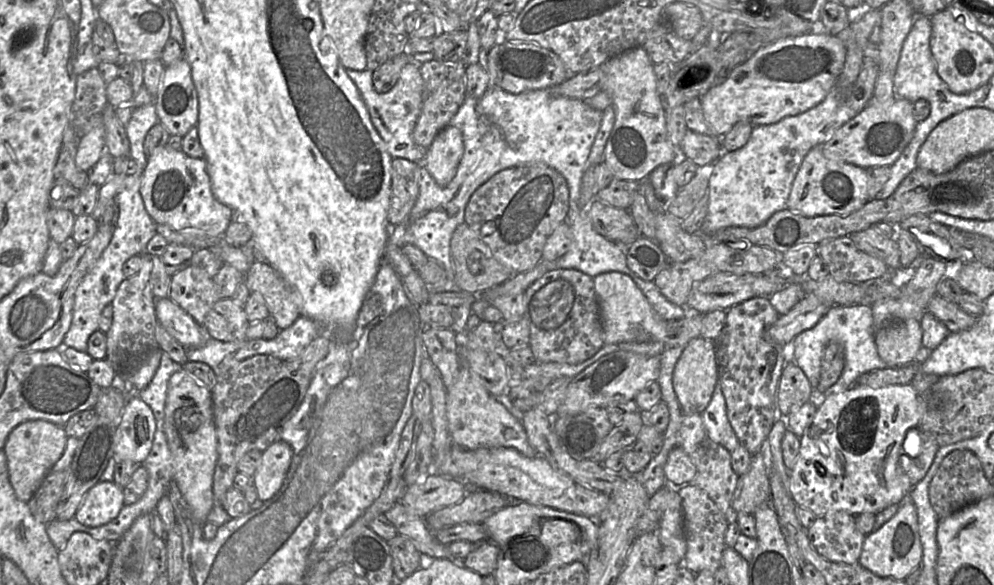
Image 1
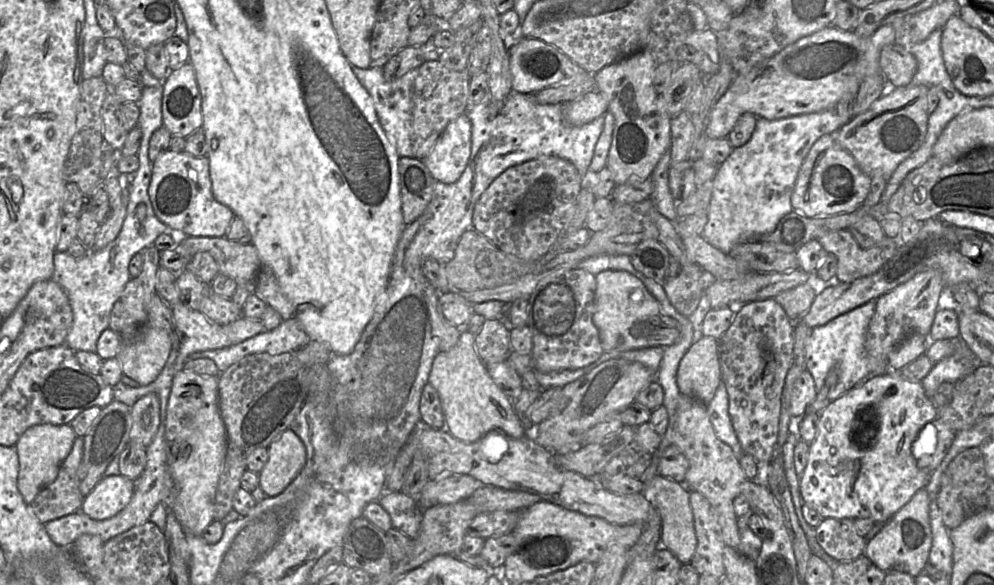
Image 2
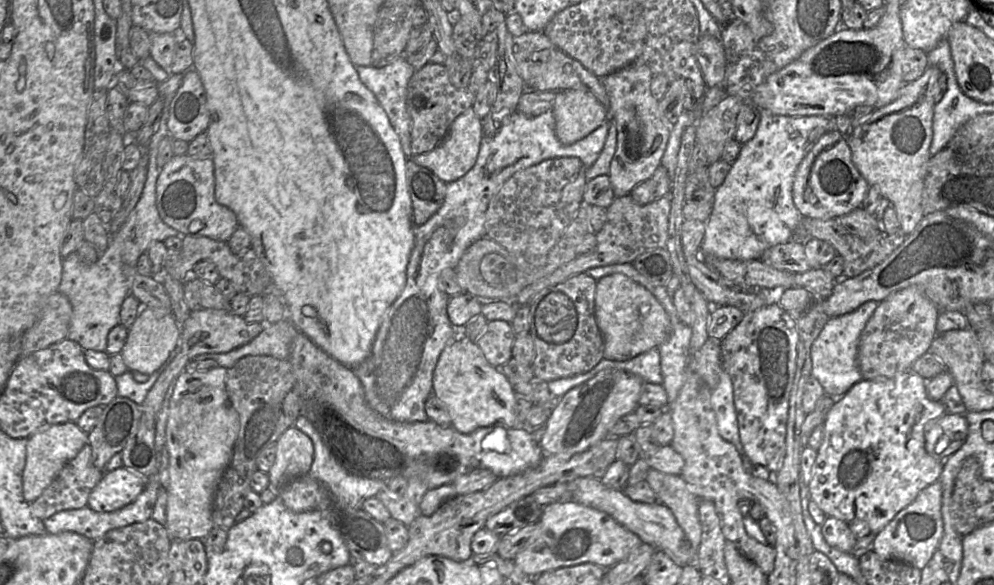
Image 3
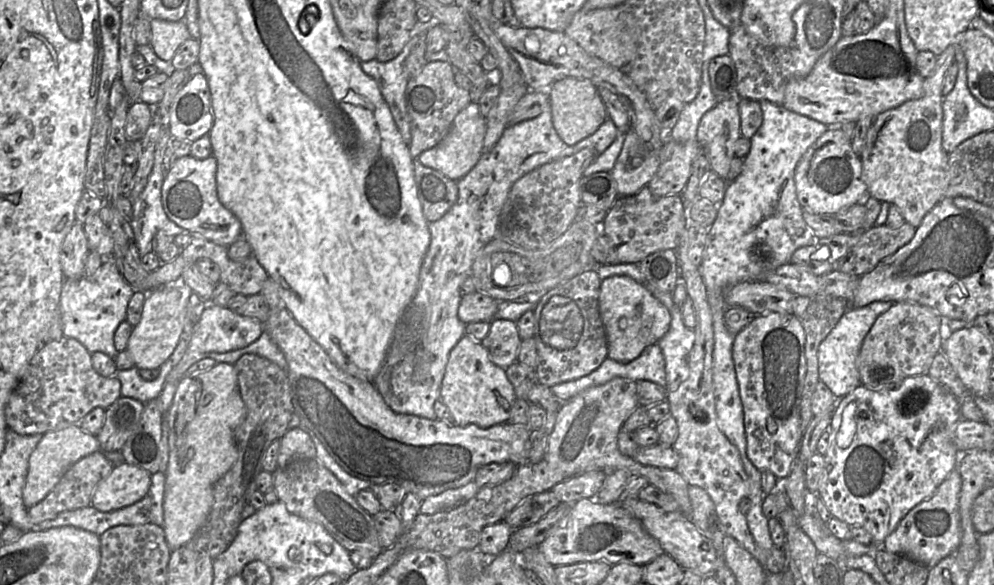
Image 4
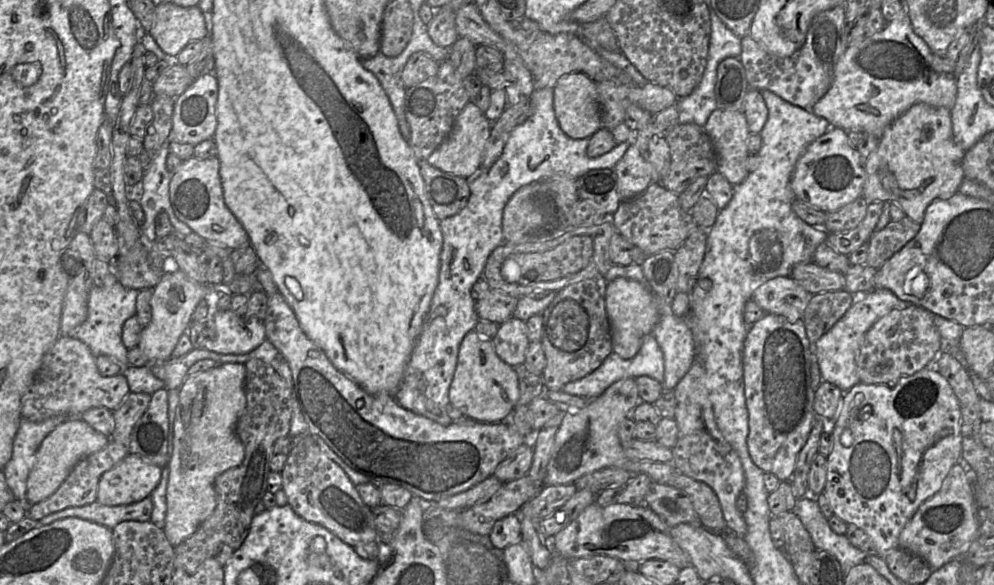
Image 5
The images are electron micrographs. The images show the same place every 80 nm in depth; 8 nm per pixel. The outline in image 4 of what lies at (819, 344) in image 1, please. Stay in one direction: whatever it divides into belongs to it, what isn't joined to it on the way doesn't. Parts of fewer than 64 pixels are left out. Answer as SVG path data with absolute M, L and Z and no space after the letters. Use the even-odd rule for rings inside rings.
M874 301L863 307L850 307L818 346L819 380L831 390L835 397L843 398L861 384L857 357L863 340L878 316L889 310L893 303L895 302Z

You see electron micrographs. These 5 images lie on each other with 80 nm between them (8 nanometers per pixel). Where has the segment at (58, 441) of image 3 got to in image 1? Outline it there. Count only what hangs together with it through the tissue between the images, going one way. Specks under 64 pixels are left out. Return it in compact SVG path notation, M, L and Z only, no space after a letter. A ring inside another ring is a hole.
M45 420L26 421L9 434L3 448L10 483L19 500L28 502L37 491L45 476L62 456L68 435L64 428Z

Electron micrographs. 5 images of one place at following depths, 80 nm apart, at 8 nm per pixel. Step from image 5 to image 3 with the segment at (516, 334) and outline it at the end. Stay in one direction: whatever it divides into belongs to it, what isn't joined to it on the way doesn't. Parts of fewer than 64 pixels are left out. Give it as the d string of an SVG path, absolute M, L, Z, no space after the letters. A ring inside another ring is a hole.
M490 320L476 340L488 363L501 368L512 357L512 347L515 341L512 325L504 320Z

